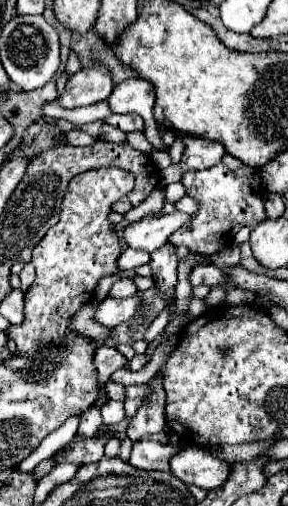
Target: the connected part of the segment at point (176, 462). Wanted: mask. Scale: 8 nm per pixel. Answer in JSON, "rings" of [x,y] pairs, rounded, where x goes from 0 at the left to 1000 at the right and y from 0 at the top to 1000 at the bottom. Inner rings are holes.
{"rings":[[[694,881],[639,885],[590,909],[590,921],[597,937],[618,941],[632,953],[694,960],[708,968],[771,964],[799,937],[799,917]]]}

